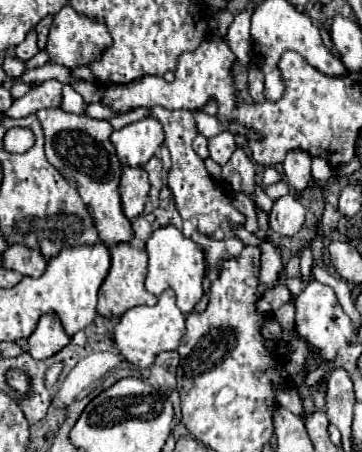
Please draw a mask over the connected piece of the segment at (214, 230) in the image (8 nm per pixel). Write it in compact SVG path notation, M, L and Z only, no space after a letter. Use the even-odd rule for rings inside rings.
M155 107L155 109L151 109L151 115L163 123L165 145L171 153L171 163L173 163L169 177L167 177L167 185L175 197L175 203L177 203L181 217L183 219L197 217L201 233L205 233L213 239L229 239L233 235L233 223L243 223L245 217L231 205L231 199L215 183L215 179L207 173L203 159L191 147L191 143L197 135L193 111L169 111L169 109Z

